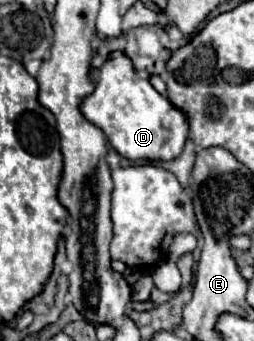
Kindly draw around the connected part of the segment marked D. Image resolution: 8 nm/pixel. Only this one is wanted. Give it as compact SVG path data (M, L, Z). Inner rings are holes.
M111 51L99 67L95 91L83 99L81 111L105 133L111 147L129 161L169 161L183 151L189 133L189 123L183 111L157 93L147 79L137 79L137 71L123 51Z

